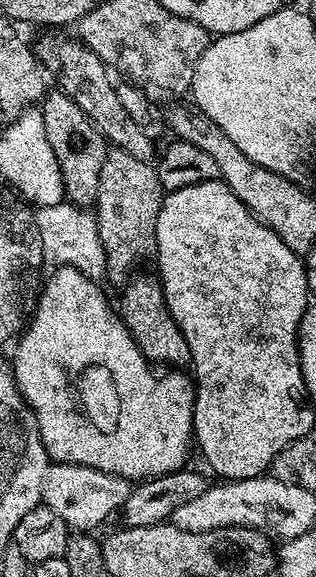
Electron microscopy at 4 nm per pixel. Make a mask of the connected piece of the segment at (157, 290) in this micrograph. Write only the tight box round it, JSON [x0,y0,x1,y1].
[118,272,189,367]

